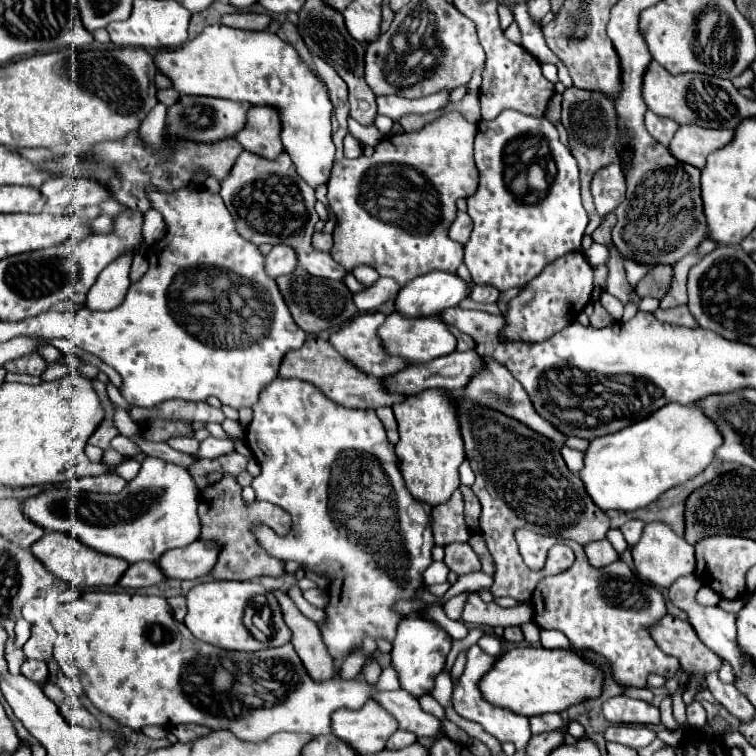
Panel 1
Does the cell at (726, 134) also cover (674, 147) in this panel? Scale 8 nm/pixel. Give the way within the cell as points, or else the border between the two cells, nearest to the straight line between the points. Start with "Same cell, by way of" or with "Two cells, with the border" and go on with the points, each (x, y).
Same cell, by way of (698, 144)

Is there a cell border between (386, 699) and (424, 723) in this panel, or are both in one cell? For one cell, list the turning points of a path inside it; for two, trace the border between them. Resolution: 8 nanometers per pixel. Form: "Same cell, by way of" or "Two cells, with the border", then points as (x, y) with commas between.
Same cell, by way of (400, 713), (424, 722)

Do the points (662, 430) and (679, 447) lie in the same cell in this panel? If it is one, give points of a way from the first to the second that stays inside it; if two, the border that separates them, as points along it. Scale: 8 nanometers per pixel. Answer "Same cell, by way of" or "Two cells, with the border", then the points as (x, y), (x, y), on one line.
Same cell, by way of (683, 443)

